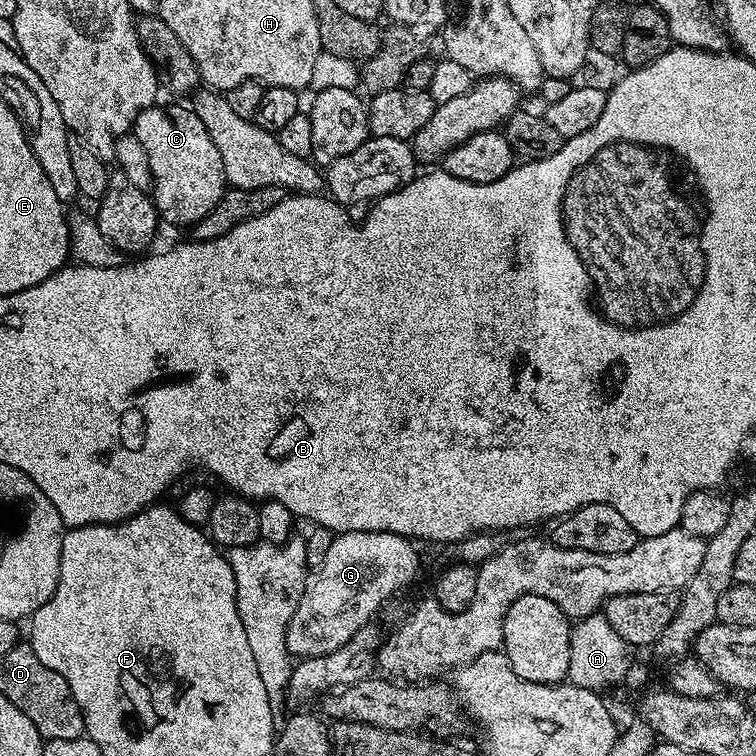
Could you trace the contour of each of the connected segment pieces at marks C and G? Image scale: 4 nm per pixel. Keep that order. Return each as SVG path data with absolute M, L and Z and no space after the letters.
M172 104L169 108L160 108L153 106L142 110L138 114L134 125L134 135L142 146L146 146L146 154L150 157L150 174L152 175L152 187L150 195L152 203L156 206L156 215L161 221L168 224L185 224L191 226L198 223L222 198L226 190L226 181L224 178L224 167L222 166L222 154L218 154L218 146L214 146L214 138L202 126L202 118L191 108L179 108Z
M341 532L333 535L326 562L322 562L322 566L315 569L304 583L300 605L298 610L294 610L292 624L286 630L284 642L293 657L325 656L338 650L338 646L346 646L346 642L350 642L350 638L354 638L362 626L370 623L372 615L399 588L406 587L415 578L420 568L420 556L415 547L417 545L409 537L393 532Z

